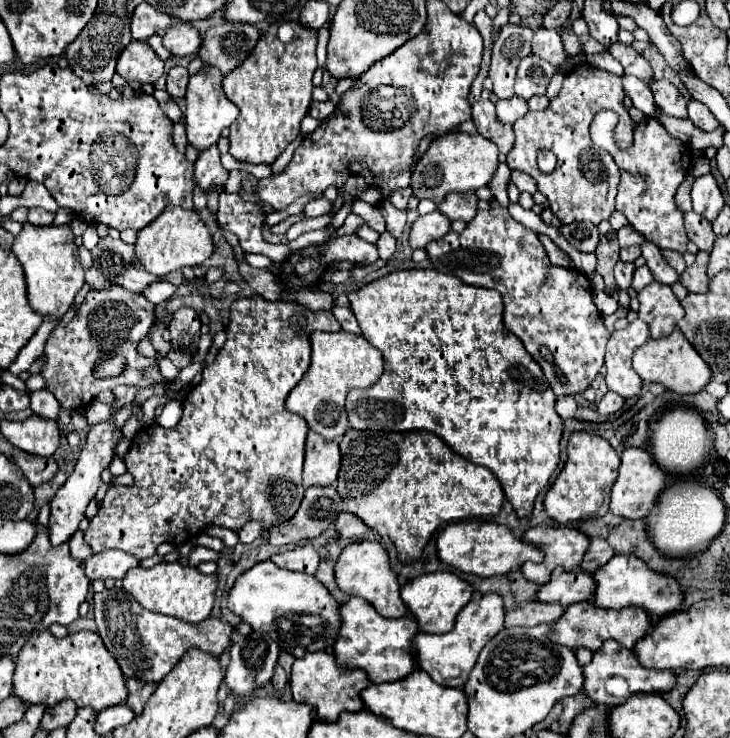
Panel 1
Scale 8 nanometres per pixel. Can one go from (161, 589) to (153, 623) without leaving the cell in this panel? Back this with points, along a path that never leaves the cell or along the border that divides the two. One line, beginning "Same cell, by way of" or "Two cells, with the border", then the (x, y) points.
Two cells, with the border (122, 590), (129, 593), (129, 596), (132, 596), (144, 609), (175, 617), (186, 623), (198, 624), (211, 617)

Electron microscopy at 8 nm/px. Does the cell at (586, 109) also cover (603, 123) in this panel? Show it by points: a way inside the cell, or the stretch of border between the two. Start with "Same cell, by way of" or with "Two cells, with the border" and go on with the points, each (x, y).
Two cells, with the border (616, 115), (615, 111), (612, 110), (599, 112), (594, 117), (589, 132), (593, 144), (604, 149), (604, 151), (607, 151), (612, 156), (621, 175)

